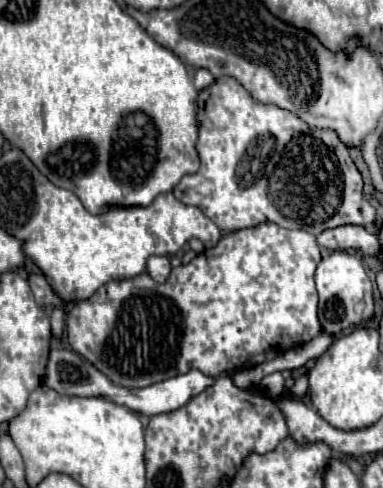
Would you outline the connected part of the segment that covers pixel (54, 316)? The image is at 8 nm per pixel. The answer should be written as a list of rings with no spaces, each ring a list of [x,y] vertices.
[[[54,310],[50,316],[51,322],[51,330],[52,336],[56,338],[56,340],[60,340],[62,338],[62,330],[64,330],[65,322],[64,322],[65,312],[62,310]]]

